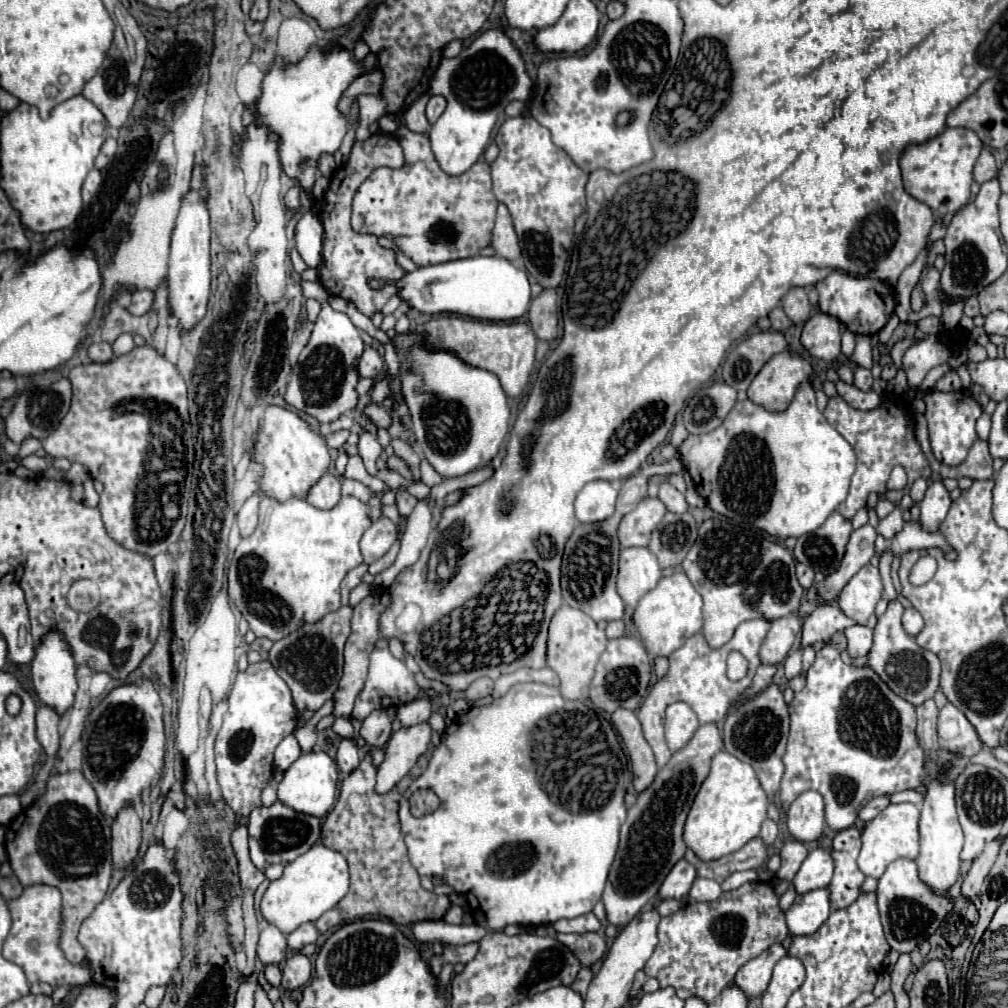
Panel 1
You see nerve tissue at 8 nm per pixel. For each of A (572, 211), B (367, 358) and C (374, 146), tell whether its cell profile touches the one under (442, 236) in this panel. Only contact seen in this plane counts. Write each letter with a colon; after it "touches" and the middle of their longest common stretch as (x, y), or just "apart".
A: touches (491, 184)
B: apart
C: touches (364, 181)

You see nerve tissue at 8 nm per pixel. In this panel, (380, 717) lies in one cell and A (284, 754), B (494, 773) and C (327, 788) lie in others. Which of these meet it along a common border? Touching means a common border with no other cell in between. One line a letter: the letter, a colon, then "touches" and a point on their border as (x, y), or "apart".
A: apart
B: apart
C: apart

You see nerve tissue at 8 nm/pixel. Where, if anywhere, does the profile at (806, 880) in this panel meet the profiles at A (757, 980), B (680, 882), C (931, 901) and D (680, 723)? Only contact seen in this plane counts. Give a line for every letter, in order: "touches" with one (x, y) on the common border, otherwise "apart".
A: apart
B: apart
C: apart
D: apart

